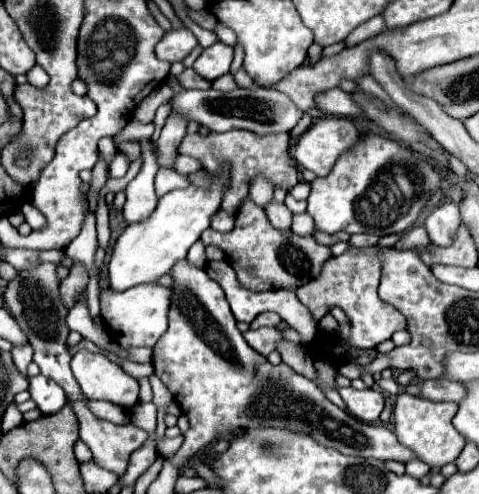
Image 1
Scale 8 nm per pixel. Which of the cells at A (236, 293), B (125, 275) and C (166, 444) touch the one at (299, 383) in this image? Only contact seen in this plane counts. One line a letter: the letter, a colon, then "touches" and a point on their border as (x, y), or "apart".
A: touches (224, 293)
B: touches (176, 263)
C: touches (178, 447)

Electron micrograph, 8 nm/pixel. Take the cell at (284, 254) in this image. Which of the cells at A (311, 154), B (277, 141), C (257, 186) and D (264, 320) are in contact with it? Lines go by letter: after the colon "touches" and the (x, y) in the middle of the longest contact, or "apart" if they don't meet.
A: apart
B: touches (239, 204)
C: touches (255, 202)
D: apart

